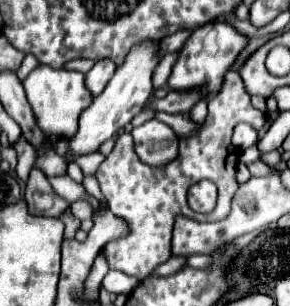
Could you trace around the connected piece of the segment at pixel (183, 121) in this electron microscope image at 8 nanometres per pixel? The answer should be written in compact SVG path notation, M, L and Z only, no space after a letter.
M157 113L155 115L155 119L157 121L161 121L161 123L165 123L165 125L169 125L179 137L187 137L195 127L199 129L201 125L197 125L197 123L193 123L191 119L189 119L189 115L187 113L181 113L181 115L167 115L167 113Z

